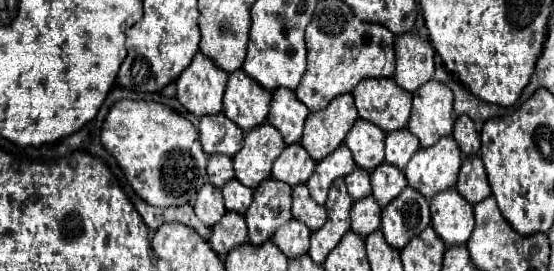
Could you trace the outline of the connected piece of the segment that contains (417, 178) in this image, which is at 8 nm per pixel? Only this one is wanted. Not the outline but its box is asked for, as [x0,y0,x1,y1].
[404,135,462,199]

